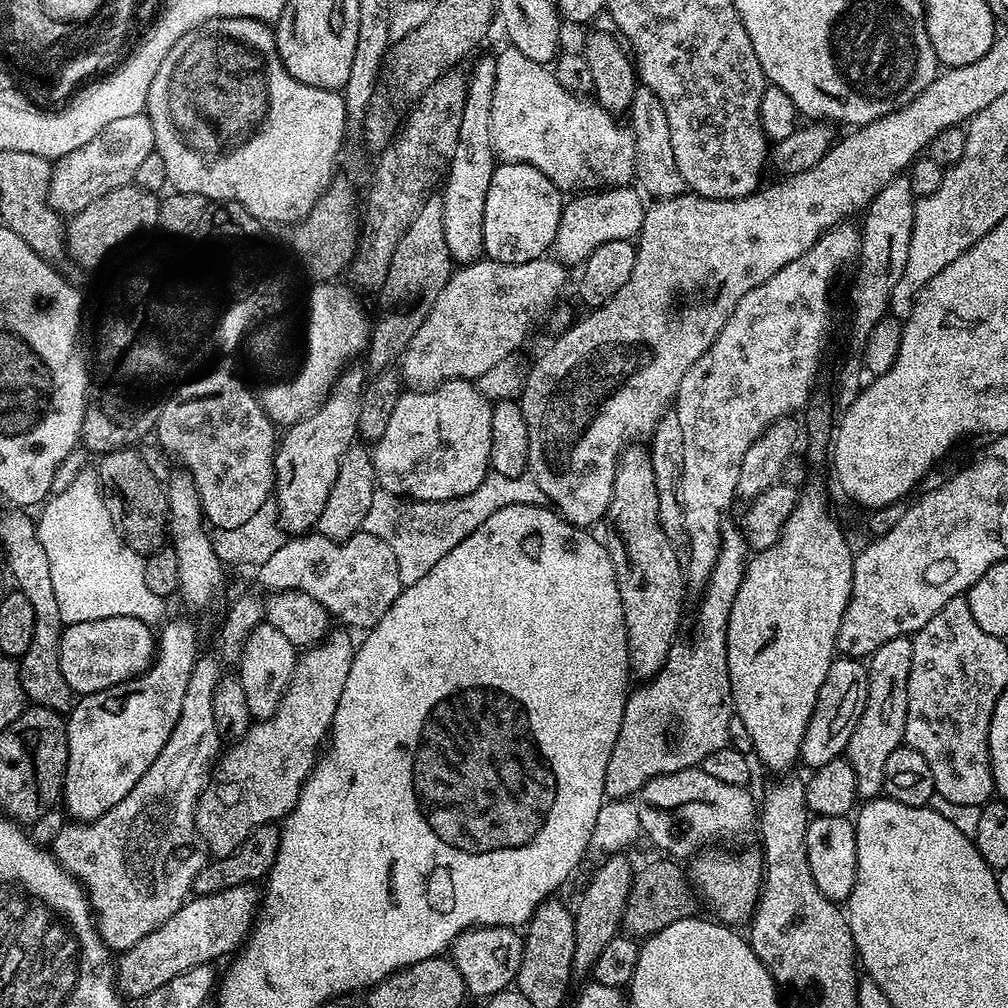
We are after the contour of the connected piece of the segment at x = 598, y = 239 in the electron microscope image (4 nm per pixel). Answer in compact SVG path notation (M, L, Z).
M632 186L605 188L598 192L573 195L565 203L562 218L558 222L554 245L555 259L565 266L580 266L595 248L602 246L602 242L639 237L646 207L645 201L640 201L639 195L641 196L641 193Z

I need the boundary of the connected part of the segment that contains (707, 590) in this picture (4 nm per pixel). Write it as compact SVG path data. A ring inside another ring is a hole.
M731 522L725 523L720 529L718 562L714 562L714 570L703 585L704 597L696 608L696 625L692 628L692 637L673 644L659 674L641 683L641 688L633 687L628 693L628 701L622 714L622 726L618 730L610 762L606 766L604 794L608 800L635 797L642 790L642 786L646 786L646 782L650 782L655 776L665 776L670 772L703 765L706 754L714 754L714 750L729 747L730 718L734 709L728 669L728 623L730 610L734 606L738 586L742 586L744 569L748 567L749 559L750 549L743 531L737 525L735 528Z

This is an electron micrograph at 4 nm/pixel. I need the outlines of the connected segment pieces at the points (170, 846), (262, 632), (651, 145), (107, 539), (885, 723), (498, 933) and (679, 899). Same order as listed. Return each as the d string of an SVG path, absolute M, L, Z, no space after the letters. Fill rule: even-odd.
M204 658L197 659L194 670L190 674L190 683L186 685L186 694L182 701L182 714L178 714L178 726L174 726L174 734L170 734L170 742L166 742L166 746L162 746L162 754L158 754L158 758L154 758L150 770L146 770L146 774L142 774L142 778L138 778L134 790L130 790L130 794L126 794L126 798L122 798L122 802L118 802L118 806L114 806L106 814L102 814L102 818L91 822L65 823L64 829L58 834L58 838L54 838L54 842L50 846L52 855L55 856L56 861L64 867L64 871L75 876L76 879L79 880L80 885L84 887L84 891L88 897L88 903L92 905L92 911L96 915L96 929L100 931L100 937L103 938L106 947L113 953L123 954L128 952L130 946L142 942L142 938L146 938L146 934L158 930L158 926L162 926L162 922L166 922L166 918L170 918L175 914L193 895L196 886L196 876L204 869L206 856L203 851L200 851L201 853L190 853L188 860L180 860L179 852L182 851L183 848L190 847L192 840L194 844L194 841L197 839L196 807L200 801L200 795L204 792L204 787L208 785L208 781L213 775L214 765L217 763L218 757L222 752L222 741L217 728L214 726L214 690L218 686L221 678L221 673L212 672L212 664L210 661L204 660Z
M266 622L260 623L246 638L244 648L238 657L240 672L238 679L242 682L242 690L246 690L246 706L250 706L250 714L256 720L268 720L280 708L280 700L292 680L296 669L298 650L274 626Z
M637 86L626 116L627 119L632 119L630 131L634 141L635 183L645 193L648 191L649 197L657 200L683 196L686 185L682 174L678 174L677 164L674 163L674 146L670 143L670 122L666 122L666 110L662 110L662 104L658 102L658 96L654 94L654 90Z
M95 471L80 472L58 492L49 495L46 503L39 509L41 512L36 520L36 533L42 542L42 550L46 550L46 558L50 561L54 598L58 602L58 614L62 614L65 625L119 616L138 618L149 626L155 625L155 620L163 621L165 597L154 594L146 586L144 556L130 550L130 546L117 532L112 516L104 505L105 495L100 486L99 475Z
M902 635L898 638L890 638L890 642L882 642L882 646L878 646L878 650L874 650L867 661L866 706L862 710L862 718L858 718L858 726L854 726L854 734L850 734L846 753L846 759L854 770L856 795L861 801L877 799L883 793L886 761L890 758L890 754L894 754L896 748L904 744L908 679L913 658L912 641L907 635Z
M477 926L456 935L450 949L453 966L462 974L464 991L469 997L487 998L509 991L515 985L518 966L522 966L524 941L516 928Z
M675 859L652 860L644 869L637 871L632 878L628 901L624 906L623 927L633 937L647 938L658 930L670 926L670 922L691 920L697 915L698 897L683 867Z

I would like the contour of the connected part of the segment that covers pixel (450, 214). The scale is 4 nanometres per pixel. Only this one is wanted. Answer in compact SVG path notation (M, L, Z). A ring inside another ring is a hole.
M484 56L472 68L472 74L467 77L465 105L462 108L461 129L458 130L457 146L455 146L450 163L446 168L448 181L444 184L442 195L442 226L446 232L446 246L450 250L453 261L457 265L473 264L484 256L482 242L482 214L486 210L486 190L490 190L490 178L498 163L492 150L490 138L490 106L494 106L494 78L496 77L496 56Z

